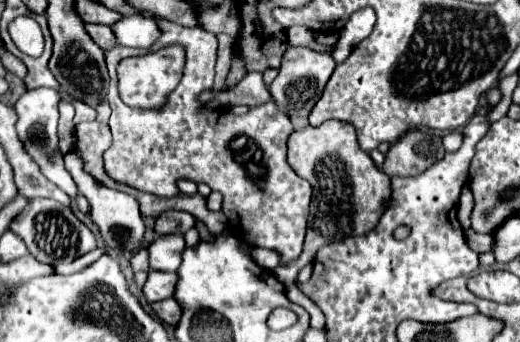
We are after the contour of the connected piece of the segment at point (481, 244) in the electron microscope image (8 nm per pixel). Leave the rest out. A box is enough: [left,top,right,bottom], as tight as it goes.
[466,229,494,253]

